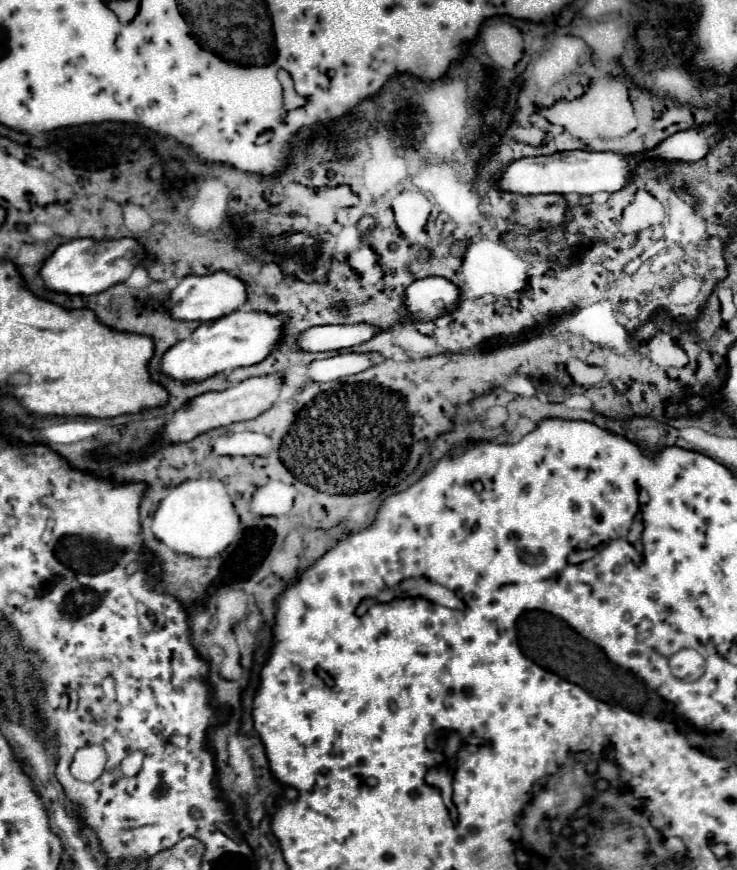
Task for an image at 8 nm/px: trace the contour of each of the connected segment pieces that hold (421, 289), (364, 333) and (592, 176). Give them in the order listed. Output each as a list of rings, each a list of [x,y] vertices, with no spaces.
[[[426,277],[406,289],[406,307],[418,321],[432,321],[450,313],[460,299],[460,291],[444,277]]]
[[[326,325],[326,327],[310,327],[296,339],[296,349],[306,353],[320,351],[338,351],[346,347],[360,345],[376,335],[378,329],[372,325]]]
[[[564,151],[548,157],[526,157],[510,163],[500,177],[504,191],[536,195],[536,193],[582,193],[594,195],[600,191],[620,191],[626,185],[626,177],[632,175],[640,157],[624,157],[618,153],[590,153],[590,151]]]

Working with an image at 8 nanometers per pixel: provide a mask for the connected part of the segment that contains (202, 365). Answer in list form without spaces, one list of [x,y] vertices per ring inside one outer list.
[[[242,309],[218,317],[216,321],[206,321],[196,329],[192,341],[180,341],[162,355],[160,371],[176,381],[196,383],[218,373],[230,373],[238,367],[260,363],[276,347],[284,323],[286,323],[284,315],[268,315]]]

